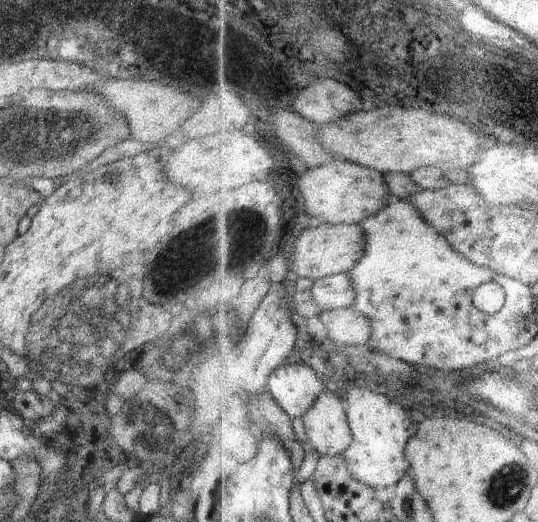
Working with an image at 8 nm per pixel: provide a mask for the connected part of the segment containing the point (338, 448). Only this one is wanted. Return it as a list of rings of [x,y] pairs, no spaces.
[[[351,389],[346,394],[346,400],[341,400],[335,392],[331,392],[331,390],[327,390],[327,392],[323,392],[321,394],[321,398],[317,400],[317,404],[313,406],[313,408],[309,411],[307,416],[303,416],[302,421],[304,424],[304,431],[306,432],[309,439],[309,447],[307,453],[305,454],[305,460],[307,460],[307,454],[311,454],[311,452],[317,451],[319,454],[319,464],[321,464],[321,458],[323,456],[343,456],[345,460],[347,460],[347,456],[345,456],[345,452],[351,448],[351,445],[354,441],[353,430],[351,428],[351,418],[349,418],[349,404],[351,404],[351,392],[355,389]]]

